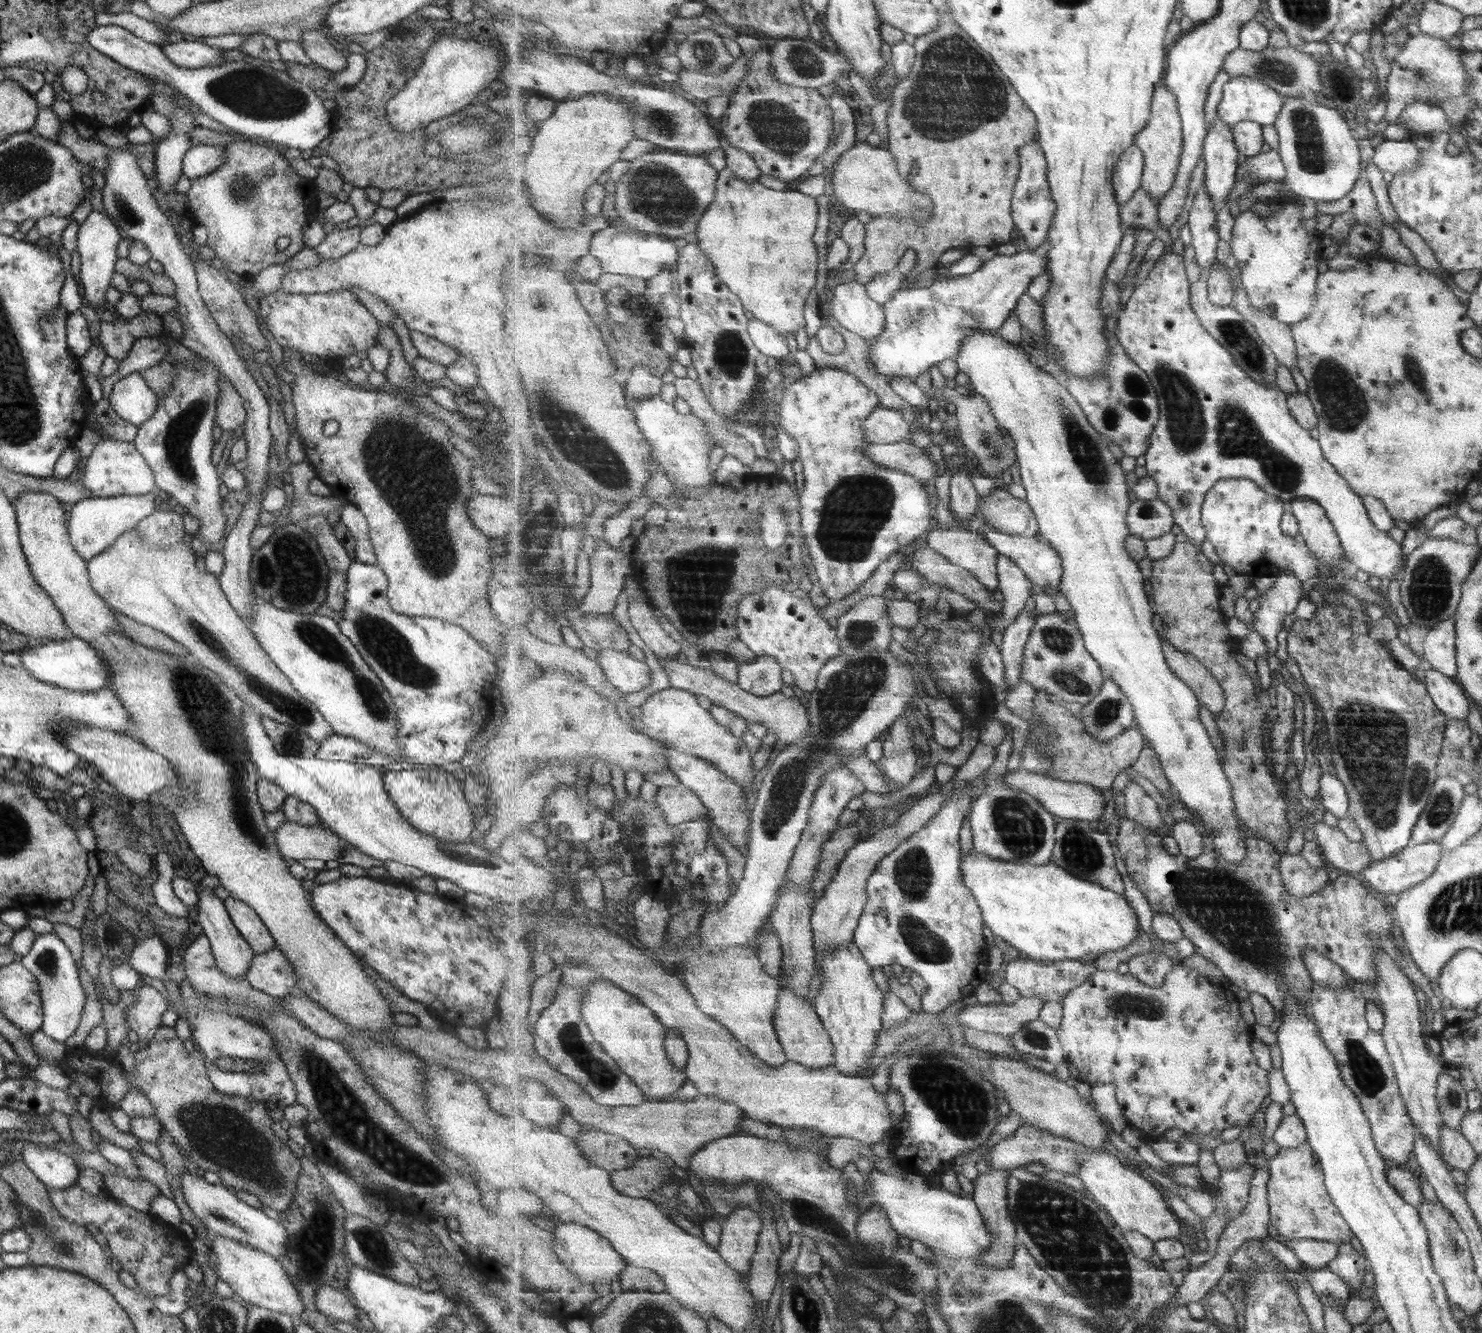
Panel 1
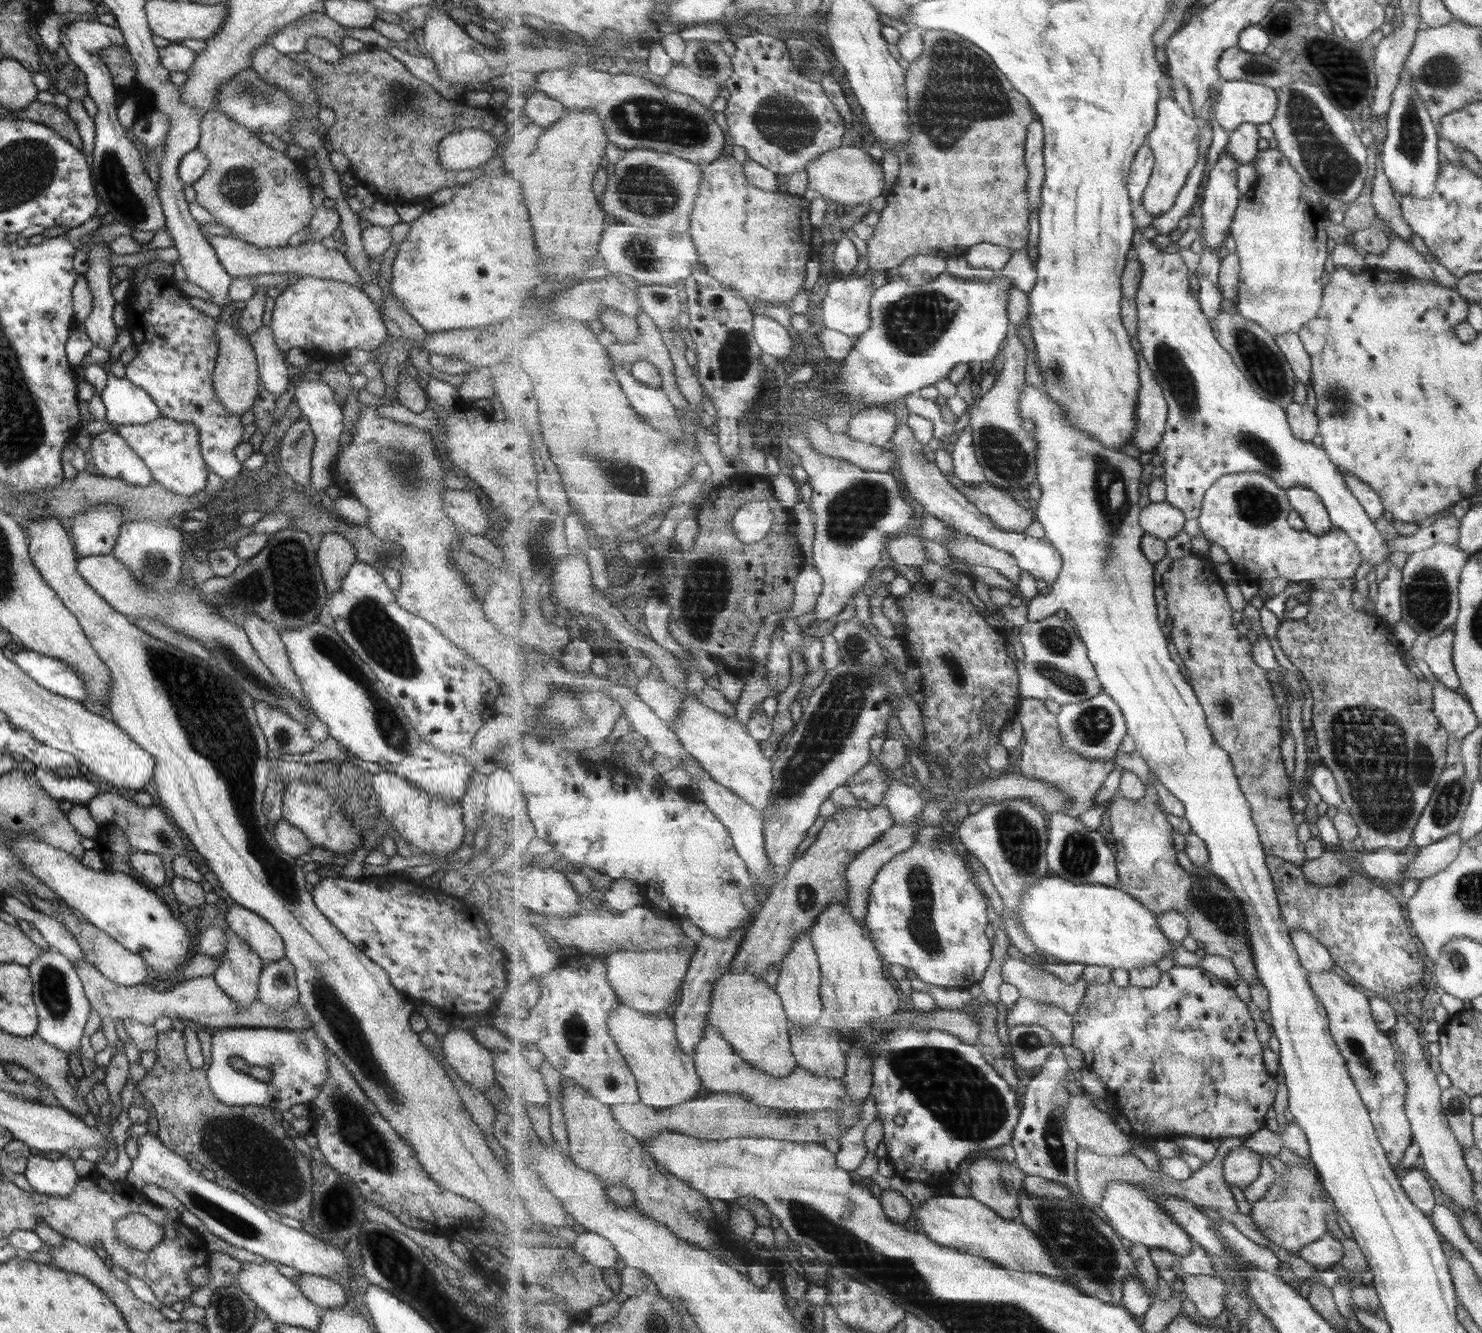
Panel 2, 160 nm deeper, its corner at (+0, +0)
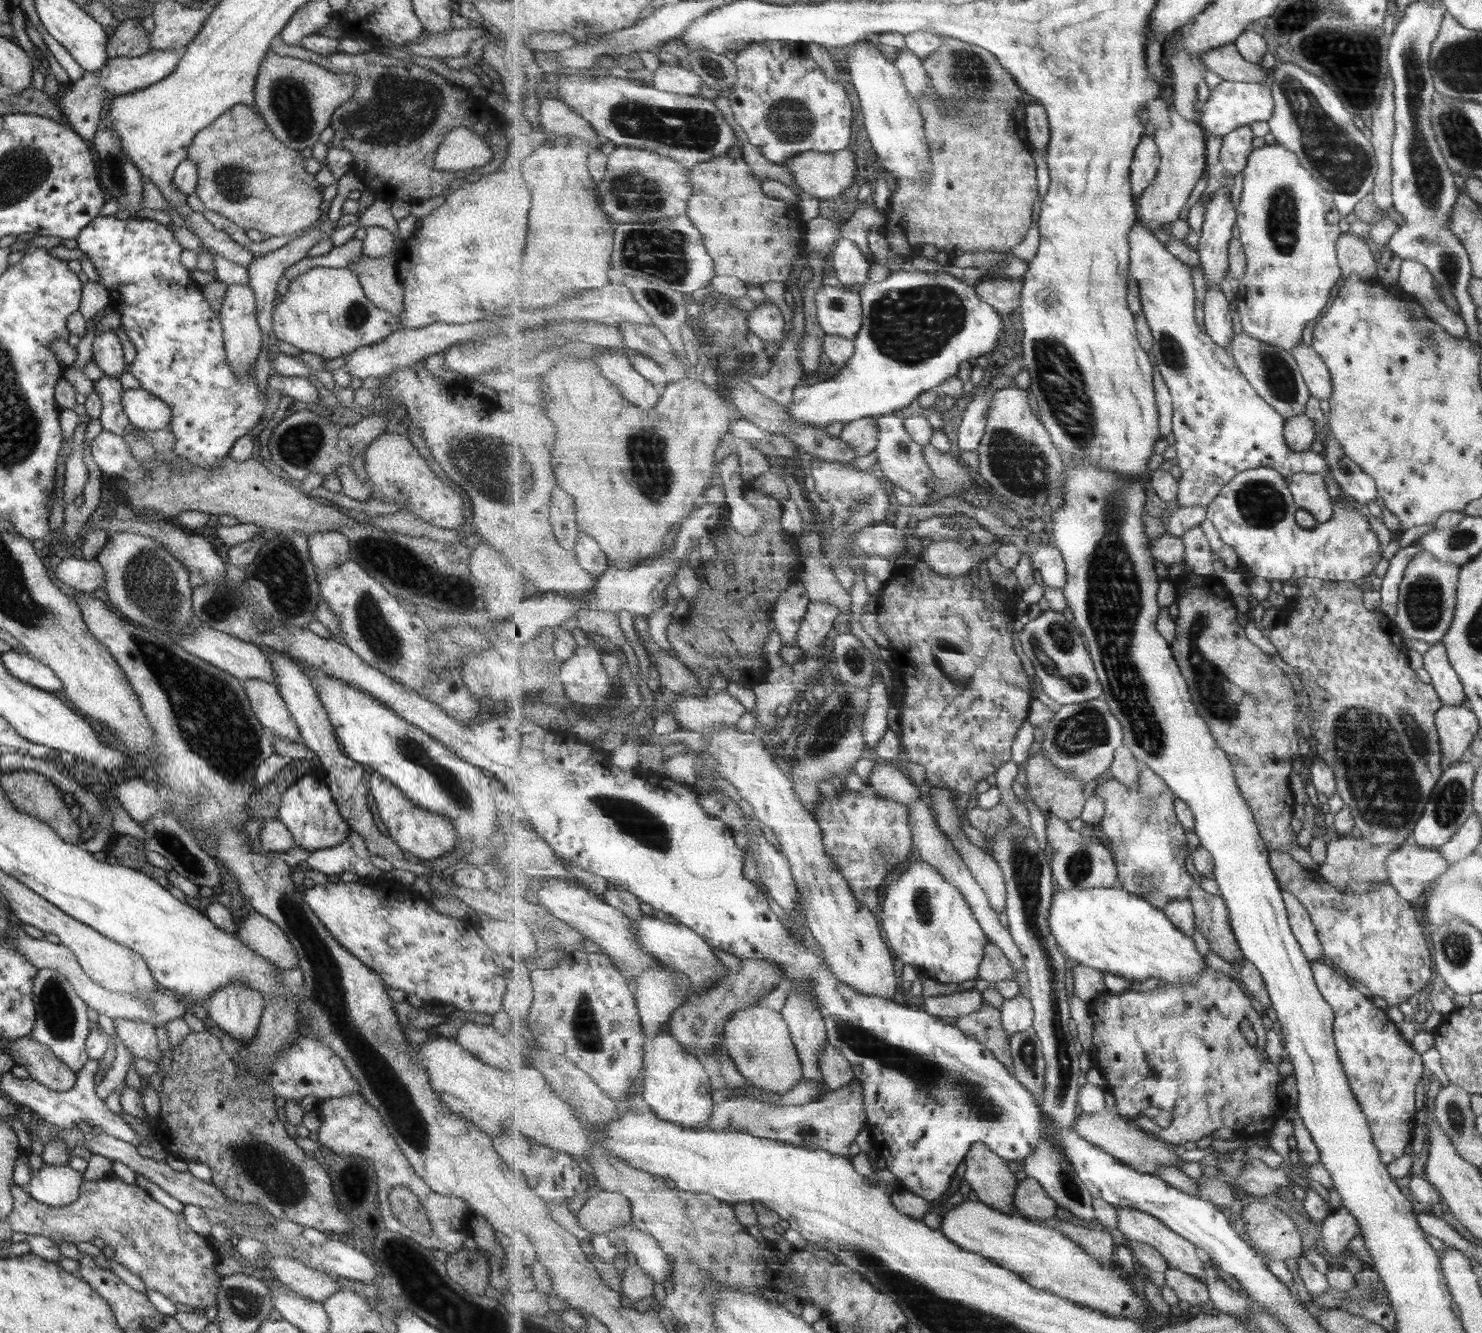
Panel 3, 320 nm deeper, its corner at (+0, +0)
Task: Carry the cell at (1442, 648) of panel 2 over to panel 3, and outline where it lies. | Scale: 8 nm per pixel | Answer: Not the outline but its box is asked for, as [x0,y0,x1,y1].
[1422,642,1464,707]

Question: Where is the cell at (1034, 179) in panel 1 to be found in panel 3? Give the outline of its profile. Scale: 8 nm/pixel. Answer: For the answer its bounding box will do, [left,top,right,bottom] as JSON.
[1026,99,1051,155]

